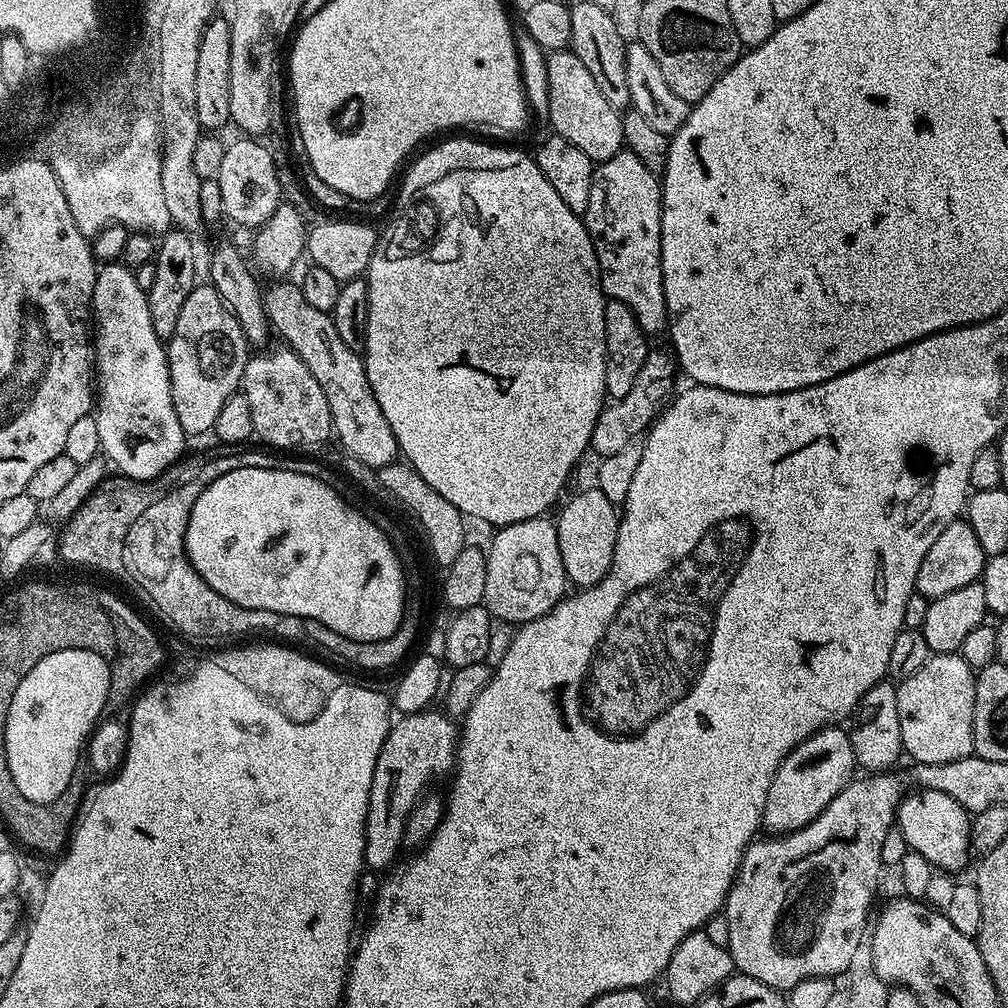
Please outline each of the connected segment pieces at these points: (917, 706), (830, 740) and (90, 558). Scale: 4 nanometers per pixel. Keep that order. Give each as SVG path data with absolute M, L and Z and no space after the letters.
M941 652L939 654L929 655L928 661L922 666L922 670L918 670L918 674L910 674L910 678L899 681L896 693L898 694L898 726L902 726L902 746L904 747L904 752L907 755L912 755L911 758L917 764L933 764L934 762L954 762L958 758L966 758L967 756L973 755L974 749L972 746L972 727L974 726L974 686L976 685L976 672L971 668L964 659L961 658L959 654L953 654L951 652Z
M840 726L820 728L809 740L803 740L778 766L770 782L770 794L766 794L764 807L765 829L772 834L796 832L802 826L814 822L838 793L854 778L852 771L858 765L854 758L848 732Z
M203 455L192 456L189 460L188 458L189 456L173 464L155 480L132 480L126 475L109 475L59 529L59 559L61 561L64 559L68 564L77 564L80 568L100 567L104 572L123 573L124 543L134 518L138 518L138 514L142 514L142 510L146 510L151 504L158 502L158 498L162 498L165 492L193 481L202 471L205 462Z

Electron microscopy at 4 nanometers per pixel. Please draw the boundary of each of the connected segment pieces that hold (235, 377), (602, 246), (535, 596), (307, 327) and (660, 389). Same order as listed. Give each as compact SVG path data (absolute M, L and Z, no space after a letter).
M197 283L190 298L186 298L166 349L170 394L182 430L192 438L203 432L211 433L226 398L241 387L246 362L250 359L250 345L238 318L224 305L224 299L211 283Z
M627 150L614 154L614 158L599 161L593 167L590 182L590 206L582 214L586 230L592 239L592 245L600 267L600 285L608 300L617 300L626 306L638 318L638 326L645 334L663 333L668 327L668 311L662 282L662 202L660 190L662 184L657 173L646 170L639 158Z
M547 517L499 527L489 546L483 605L493 619L519 626L548 613L567 593L568 583L555 523Z
M296 282L276 284L267 289L264 292L264 310L275 335L277 332L284 339L281 341L296 352L302 362L306 362L306 370L310 370L318 386L322 386L322 394L326 394L326 402L330 406L332 430L341 447L375 470L393 463L398 449L390 422L386 422L378 406L378 398L374 398L361 353L342 342L342 334L338 334L338 326L331 315L314 310Z
M656 347L649 349L647 358L643 360L642 367L634 378L630 393L607 403L600 412L591 434L591 451L604 459L635 443L652 426L665 402L673 395L672 386L677 374L676 357L671 351Z

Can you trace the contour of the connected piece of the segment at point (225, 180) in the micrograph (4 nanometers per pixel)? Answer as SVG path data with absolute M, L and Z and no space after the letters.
M256 138L239 139L225 147L222 166L218 166L215 180L222 189L224 216L245 224L249 230L255 230L268 221L274 210L278 210L282 203L282 193L275 160L271 157L267 143Z

